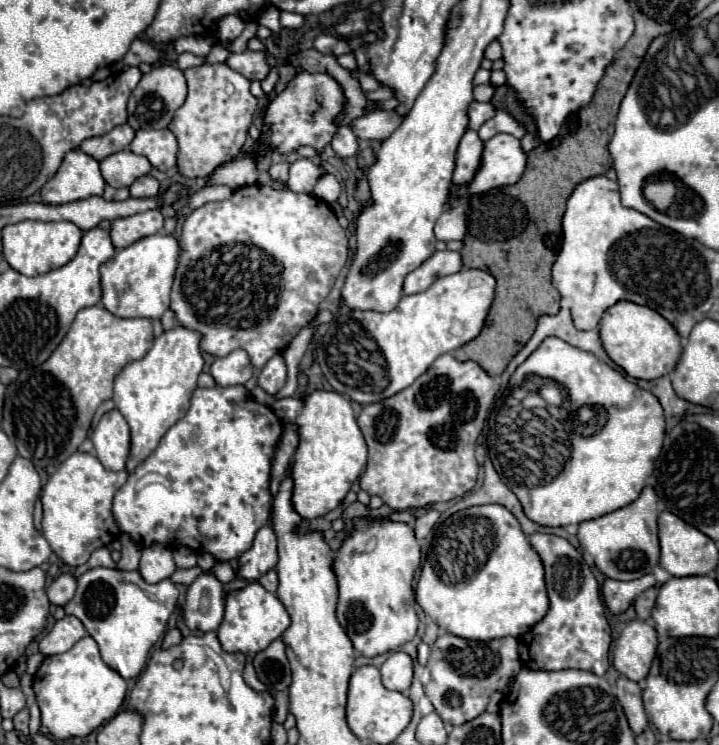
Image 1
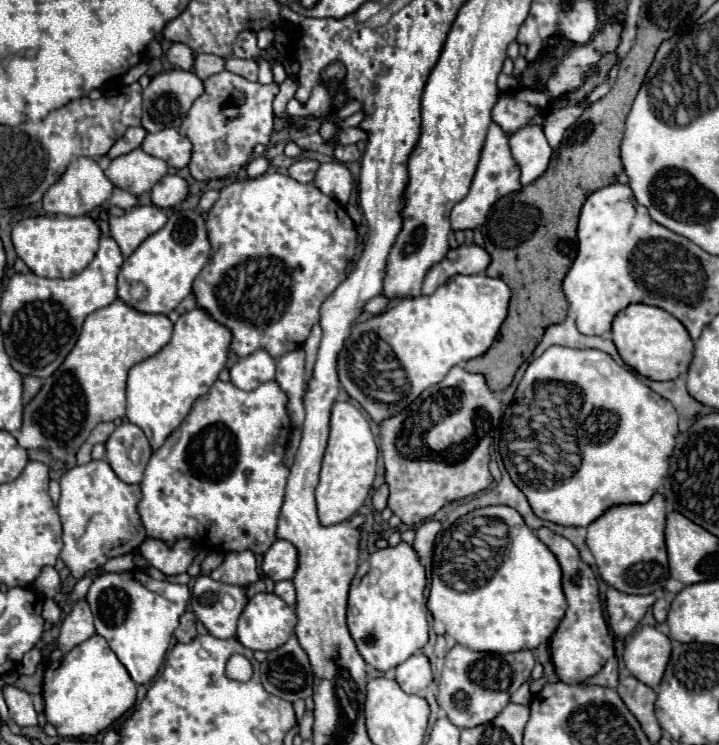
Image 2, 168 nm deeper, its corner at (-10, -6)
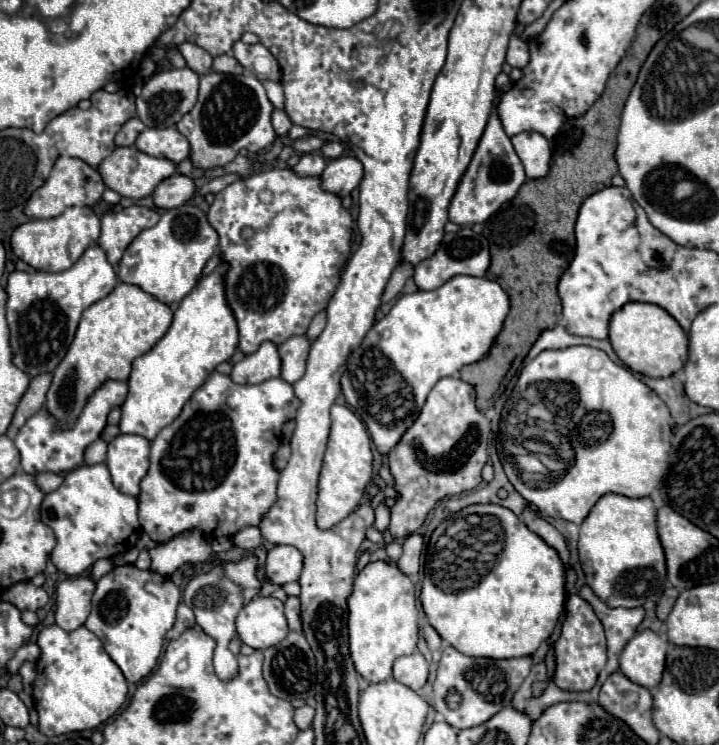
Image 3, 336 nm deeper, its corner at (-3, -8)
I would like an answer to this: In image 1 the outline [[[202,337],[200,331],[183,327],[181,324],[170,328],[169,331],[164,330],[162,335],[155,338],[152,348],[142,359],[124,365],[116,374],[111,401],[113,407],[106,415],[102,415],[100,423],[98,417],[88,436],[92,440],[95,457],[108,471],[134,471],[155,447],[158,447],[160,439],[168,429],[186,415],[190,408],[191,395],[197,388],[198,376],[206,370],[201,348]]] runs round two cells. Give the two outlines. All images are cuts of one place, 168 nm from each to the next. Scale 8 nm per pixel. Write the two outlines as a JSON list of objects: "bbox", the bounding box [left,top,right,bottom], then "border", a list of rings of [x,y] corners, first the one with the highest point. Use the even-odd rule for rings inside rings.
[{"bbox":[111,324,206,472],"border":[[[181,324],[169,331],[164,330],[142,359],[124,365],[116,374],[111,403],[122,413],[131,431],[131,447],[125,468],[127,472],[134,471],[146,460],[168,429],[182,419],[190,408],[198,376],[206,370],[202,337],[200,331]]]},{"bbox":[89,407,131,471],"border":[[[115,407],[94,423],[89,439],[92,440],[95,457],[108,471],[122,471],[131,447],[130,427],[124,416]]]}]

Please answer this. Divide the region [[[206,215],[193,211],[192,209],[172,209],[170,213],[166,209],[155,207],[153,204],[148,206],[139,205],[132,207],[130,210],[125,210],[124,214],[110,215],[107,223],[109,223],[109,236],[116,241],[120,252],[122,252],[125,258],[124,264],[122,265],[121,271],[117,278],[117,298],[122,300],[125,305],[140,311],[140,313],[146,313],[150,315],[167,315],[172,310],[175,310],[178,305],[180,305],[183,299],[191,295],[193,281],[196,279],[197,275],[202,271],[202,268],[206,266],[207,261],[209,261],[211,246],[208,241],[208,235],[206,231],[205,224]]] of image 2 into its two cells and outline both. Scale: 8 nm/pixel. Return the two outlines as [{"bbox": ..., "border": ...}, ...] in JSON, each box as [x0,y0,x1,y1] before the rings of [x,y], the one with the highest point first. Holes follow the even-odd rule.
[{"bbox":[109,204,168,258],"border":[[[153,204],[132,207],[125,210],[124,214],[109,216],[109,236],[116,241],[123,257],[128,258],[145,239],[160,231],[168,218],[166,209]]]},{"bbox":[117,209,209,315],"border":[[[172,209],[160,231],[150,235],[125,258],[117,278],[117,298],[125,305],[150,315],[167,315],[191,295],[193,281],[209,261],[206,215],[192,209]]]}]

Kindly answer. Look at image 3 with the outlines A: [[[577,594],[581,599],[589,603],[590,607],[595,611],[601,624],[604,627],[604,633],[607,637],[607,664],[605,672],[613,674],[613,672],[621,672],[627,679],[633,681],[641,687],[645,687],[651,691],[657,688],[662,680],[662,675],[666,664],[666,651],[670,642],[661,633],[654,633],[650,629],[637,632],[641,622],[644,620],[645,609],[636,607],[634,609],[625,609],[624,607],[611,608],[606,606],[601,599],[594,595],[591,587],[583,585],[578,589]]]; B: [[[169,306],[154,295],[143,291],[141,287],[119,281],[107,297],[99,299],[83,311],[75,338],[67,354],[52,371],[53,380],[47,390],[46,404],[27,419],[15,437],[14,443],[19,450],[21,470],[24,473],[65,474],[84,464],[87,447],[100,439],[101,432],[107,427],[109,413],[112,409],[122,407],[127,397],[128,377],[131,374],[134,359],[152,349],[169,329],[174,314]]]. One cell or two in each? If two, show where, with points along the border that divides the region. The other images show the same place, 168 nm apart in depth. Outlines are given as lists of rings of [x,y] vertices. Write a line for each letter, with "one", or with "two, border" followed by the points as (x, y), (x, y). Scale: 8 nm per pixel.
A: two, border (636, 631), (624, 645), (618, 656), (617, 668), (619, 670)
B: two, border (127, 380), (107, 378), (86, 399), (71, 424), (58, 423), (48, 412), (46, 404)

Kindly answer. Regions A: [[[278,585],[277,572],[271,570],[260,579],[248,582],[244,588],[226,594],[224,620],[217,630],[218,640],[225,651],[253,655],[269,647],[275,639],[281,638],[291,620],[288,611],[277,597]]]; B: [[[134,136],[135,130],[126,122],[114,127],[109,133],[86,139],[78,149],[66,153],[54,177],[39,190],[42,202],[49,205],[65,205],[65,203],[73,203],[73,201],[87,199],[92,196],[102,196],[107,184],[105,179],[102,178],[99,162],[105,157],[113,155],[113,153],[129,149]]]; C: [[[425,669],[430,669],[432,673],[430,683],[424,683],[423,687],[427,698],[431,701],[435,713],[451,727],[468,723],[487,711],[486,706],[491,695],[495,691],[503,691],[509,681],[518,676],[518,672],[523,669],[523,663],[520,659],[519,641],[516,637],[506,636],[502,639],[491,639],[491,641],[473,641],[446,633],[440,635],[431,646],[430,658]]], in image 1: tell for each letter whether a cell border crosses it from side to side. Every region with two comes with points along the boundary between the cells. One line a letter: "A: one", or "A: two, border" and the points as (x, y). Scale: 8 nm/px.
A: two, border (257, 579), (268, 590), (276, 594)
B: two, border (79, 147), (82, 151), (93, 156), (98, 162)
C: one

